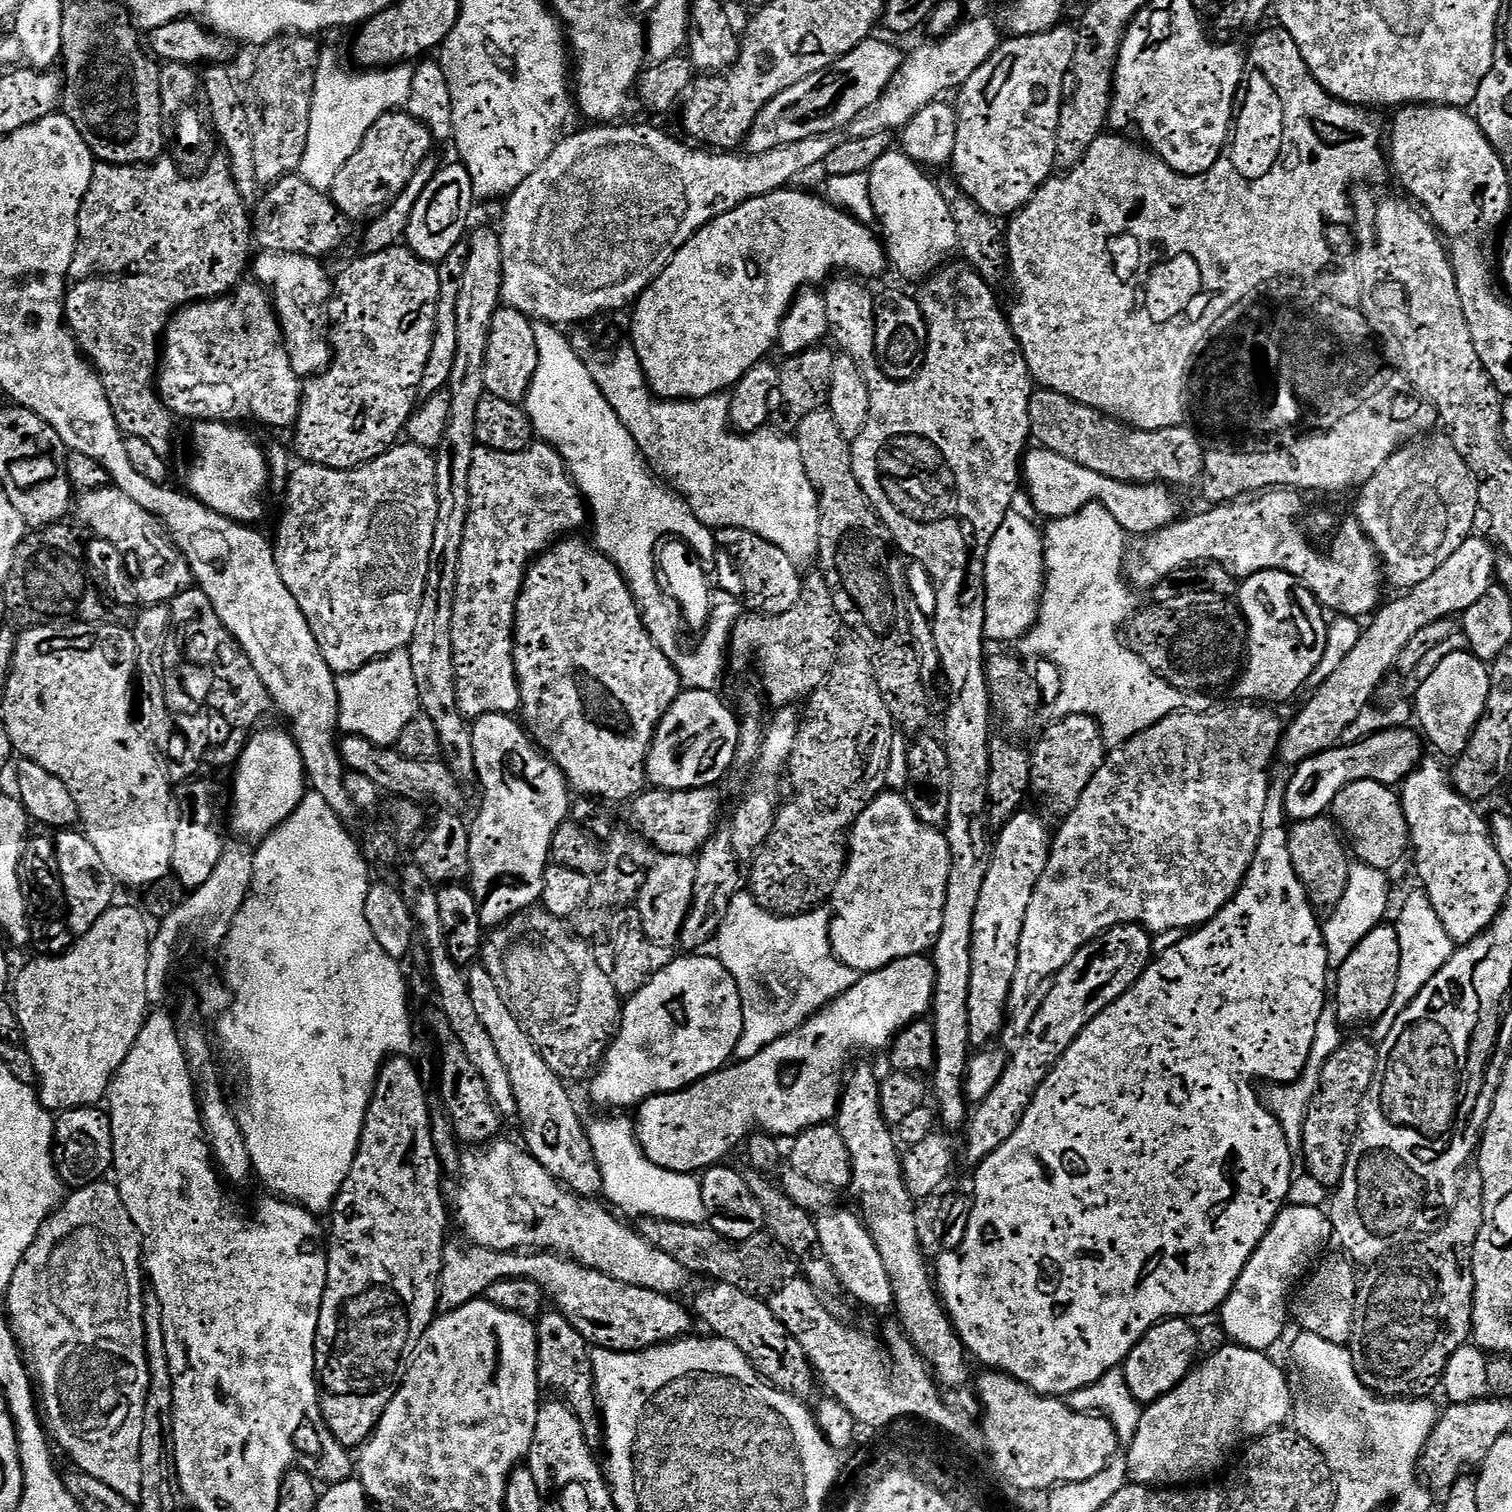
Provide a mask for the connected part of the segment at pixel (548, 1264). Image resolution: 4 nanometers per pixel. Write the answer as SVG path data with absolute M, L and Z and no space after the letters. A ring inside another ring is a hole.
M468 1246L465 1252L460 1248L445 1247L444 1263L440 1266L440 1278L436 1286L436 1307L441 1313L458 1310L472 1300L481 1299L484 1292L490 1290L490 1286L494 1286L494 1282L503 1280L534 1282L544 1291L545 1297L551 1303L552 1300L556 1303L553 1304L555 1311L561 1312L570 1322L570 1326L574 1326L574 1330L578 1330L578 1334L582 1334L582 1338L588 1340L589 1345L605 1348L611 1352L644 1352L648 1348L656 1348L659 1344L670 1344L673 1340L685 1339L691 1333L688 1331L692 1328L692 1320L694 1321L693 1313L689 1309L688 1313L676 1301L679 1299L673 1298L669 1293L646 1290L642 1286L633 1284L623 1284L598 1270L586 1268L575 1260L561 1258L559 1255L543 1250L495 1252L489 1248L475 1246Z

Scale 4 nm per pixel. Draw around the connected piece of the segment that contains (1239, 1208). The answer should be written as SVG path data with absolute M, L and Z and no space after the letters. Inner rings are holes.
M1282 774L1277 780L1275 777L1269 783L1268 808L1264 811L1264 817L1262 818L1260 841L1256 847L1256 852L1252 855L1252 864L1249 865L1248 872L1245 873L1244 880L1241 881L1232 899L1222 906L1220 913L1213 920L1209 920L1207 924L1189 931L1177 945L1170 946L1165 952L1159 953L1145 968L1141 976L1136 979L1134 987L1126 994L1118 997L1113 1004L1106 1006L1106 1010L1102 1010L1102 1014L1095 1016L1084 1027L1082 1034L1078 1034L1078 1038L1068 1047L1064 1057L1059 1060L1055 1068L1049 1071L1048 1077L1036 1089L1036 1097L1034 1097L1031 1106L1026 1110L1018 1130L1014 1130L1014 1134L1010 1134L1010 1138L1006 1142L1002 1142L999 1150L991 1152L975 1169L976 1193L971 1193L970 1196L972 1213L970 1214L970 1222L966 1226L966 1238L962 1242L962 1246L956 1249L955 1252L940 1252L937 1255L936 1268L934 1264L936 1290L943 1303L944 1311L948 1313L948 1318L952 1321L952 1326L960 1336L960 1341L964 1344L965 1349L970 1353L971 1359L973 1361L981 1360L985 1369L1004 1372L1008 1376L1013 1376L1015 1380L1022 1382L1030 1390L1034 1390L1038 1394L1066 1398L1074 1390L1082 1390L1082 1386L1090 1386L1094 1382L1098 1382L1098 1378L1102 1378L1102 1374L1121 1367L1124 1359L1130 1354L1132 1347L1161 1320L1193 1318L1192 1316L1204 1316L1200 1318L1211 1317L1208 1315L1211 1312L1213 1315L1220 1305L1223 1304L1226 1297L1232 1293L1232 1288L1238 1282L1246 1262L1254 1254L1254 1250L1260 1245L1262 1238L1270 1230L1270 1226L1276 1221L1276 1216L1280 1213L1280 1209L1285 1207L1287 1200L1284 1199L1287 1198L1288 1191L1292 1188L1293 1149L1290 1147L1287 1138L1284 1137L1284 1131L1277 1124L1276 1117L1262 1103L1258 1092L1256 1096L1255 1090L1252 1089L1252 1083L1255 1080L1268 1080L1267 1083L1269 1085L1292 1084L1303 1076L1304 1067L1308 1065L1308 1059L1312 1053L1312 1043L1316 1037L1318 1022L1326 1010L1324 991L1327 988L1329 991L1330 988L1330 969L1327 962L1327 948L1324 945L1322 924L1320 920L1316 921L1315 914L1317 915L1317 913L1314 911L1314 905L1308 899L1308 894L1304 891L1303 884L1296 877L1296 871L1292 866L1290 850L1288 849L1289 829L1286 827L1286 817L1283 813L1284 795L1287 789L1287 775Z

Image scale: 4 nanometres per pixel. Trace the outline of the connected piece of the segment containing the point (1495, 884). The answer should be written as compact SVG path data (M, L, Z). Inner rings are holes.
M1422 759L1412 775L1404 780L1398 797L1404 809L1405 822L1408 823L1411 847L1416 847L1416 872L1424 883L1421 884L1422 890L1430 898L1434 914L1438 914L1453 945L1463 946L1478 938L1496 921L1496 915L1500 913L1504 899L1510 895L1510 870L1504 865L1502 858L1498 858L1498 850L1492 842L1489 821L1483 820L1476 813L1477 805L1473 801L1457 794L1453 781L1448 781L1443 766L1439 764L1441 761L1436 760Z

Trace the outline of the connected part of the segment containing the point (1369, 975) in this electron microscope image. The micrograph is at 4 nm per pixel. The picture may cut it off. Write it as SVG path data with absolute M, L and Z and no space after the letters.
M1383 922L1368 934L1346 958L1345 964L1334 976L1334 992L1336 988L1336 1005L1334 1011L1341 1025L1376 1024L1390 1010L1390 1002L1394 998L1394 990L1398 986L1398 970L1400 969L1400 947L1398 934L1391 923Z

